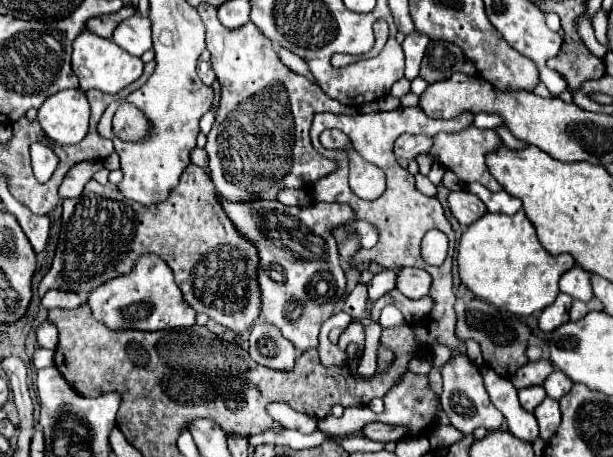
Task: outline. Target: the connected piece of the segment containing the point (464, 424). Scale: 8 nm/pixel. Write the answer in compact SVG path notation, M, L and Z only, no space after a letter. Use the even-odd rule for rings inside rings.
M456 355L452 357L444 367L442 367L442 379L444 379L444 391L440 395L440 403L444 413L448 415L450 423L466 433L472 433L478 427L484 427L488 431L494 431L502 425L504 415L494 407L494 403L490 401L490 395L482 383L482 375L480 369L466 357L466 355Z

